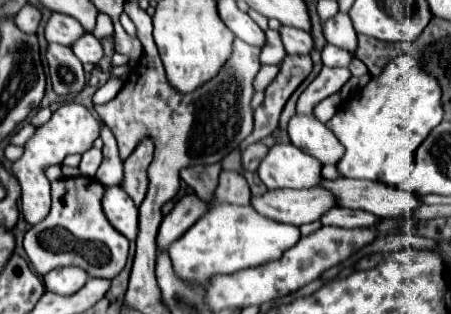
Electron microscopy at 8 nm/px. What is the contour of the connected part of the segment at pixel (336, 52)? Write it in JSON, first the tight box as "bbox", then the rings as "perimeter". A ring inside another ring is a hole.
{"bbox":[321,45,353,67],"perimeter":[[[327,45],[321,53],[321,59],[323,59],[323,65],[327,65],[327,67],[347,67],[353,59],[353,53],[345,53],[345,49]]]}

